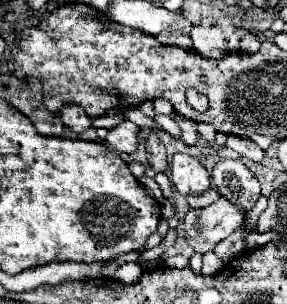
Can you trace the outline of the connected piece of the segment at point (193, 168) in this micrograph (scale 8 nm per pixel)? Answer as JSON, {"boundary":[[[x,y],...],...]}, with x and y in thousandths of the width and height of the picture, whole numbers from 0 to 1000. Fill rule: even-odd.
{"boundary":[[[613,503],[592,530],[592,589],[627,641],[704,641],[732,615],[718,549],[662,510]]]}

